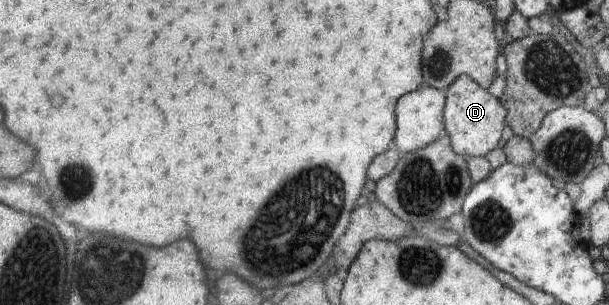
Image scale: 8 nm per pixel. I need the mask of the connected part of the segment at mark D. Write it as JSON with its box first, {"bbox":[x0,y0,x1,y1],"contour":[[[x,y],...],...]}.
{"bbox":[444,76,507,157],"contour":[[[460,76],[452,87],[444,92],[447,98],[445,105],[445,133],[450,138],[451,148],[459,156],[485,157],[496,149],[500,140],[500,130],[506,124],[507,112],[496,98],[480,89],[470,76]]]}

